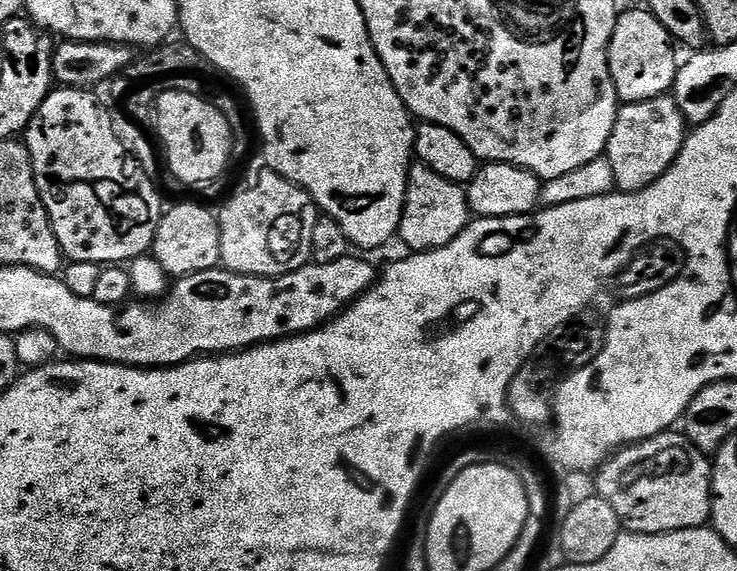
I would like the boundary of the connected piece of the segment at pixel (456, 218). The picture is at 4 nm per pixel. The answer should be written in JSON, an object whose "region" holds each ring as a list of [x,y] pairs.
{"region":[[[419,162],[413,163],[412,169],[408,172],[408,185],[398,240],[401,240],[412,252],[438,250],[454,242],[454,238],[462,234],[462,230],[469,222],[467,191],[461,185],[442,178],[442,174],[436,174],[434,170],[430,170],[430,166]]]}

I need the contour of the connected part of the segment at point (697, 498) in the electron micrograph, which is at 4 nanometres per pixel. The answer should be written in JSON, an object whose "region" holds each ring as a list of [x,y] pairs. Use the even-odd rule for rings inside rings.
{"region":[[[669,430],[641,444],[630,444],[615,452],[595,473],[595,491],[620,515],[627,531],[642,534],[666,534],[678,530],[705,527],[712,518],[712,469],[709,453],[703,452],[680,430]]]}

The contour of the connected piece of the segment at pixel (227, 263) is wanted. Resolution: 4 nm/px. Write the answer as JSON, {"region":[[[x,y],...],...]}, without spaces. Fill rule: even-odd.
{"region":[[[264,170],[257,184],[240,192],[224,209],[219,209],[223,267],[243,276],[285,276],[305,268],[312,260],[314,226],[318,209],[305,188]]]}

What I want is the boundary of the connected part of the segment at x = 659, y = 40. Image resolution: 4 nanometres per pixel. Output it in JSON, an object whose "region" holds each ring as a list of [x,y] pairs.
{"region":[[[632,8],[629,12],[621,11],[617,15],[614,34],[608,43],[608,65],[612,81],[617,97],[626,104],[669,95],[678,67],[677,49],[672,35],[666,26],[662,26],[662,22],[658,22],[658,18],[654,18],[652,12],[640,8]]]}

